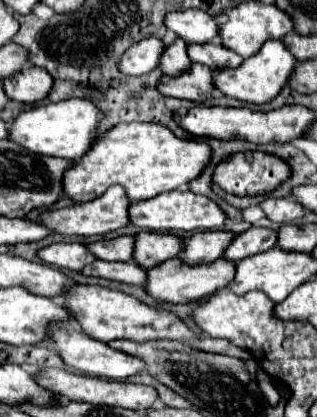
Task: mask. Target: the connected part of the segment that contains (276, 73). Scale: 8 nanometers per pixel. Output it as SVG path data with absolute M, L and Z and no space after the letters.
M271 40L261 46L261 50L259 50L259 54L255 54L255 58L247 58L243 62L243 66L217 70L215 72L215 88L221 90L229 98L237 98L241 102L261 106L261 104L271 102L287 86L297 64L299 64L299 60L295 60L293 54L287 52L287 48L283 46L281 40Z

